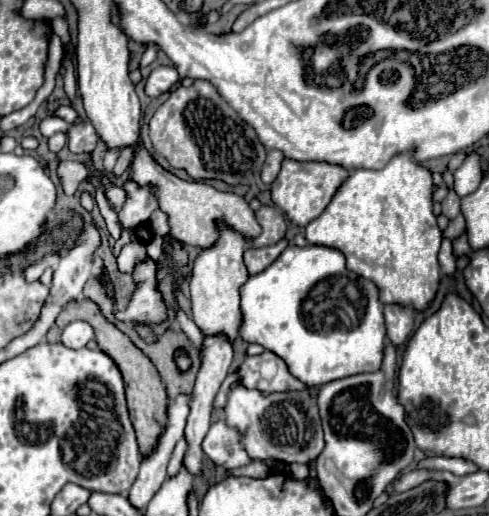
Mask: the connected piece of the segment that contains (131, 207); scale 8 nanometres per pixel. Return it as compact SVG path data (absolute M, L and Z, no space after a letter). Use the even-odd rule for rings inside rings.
M128 178L128 182L124 184L124 190L128 192L128 200L126 200L124 208L118 210L118 218L120 218L120 222L122 222L122 228L124 228L126 232L130 232L132 242L138 244L140 240L138 240L138 236L136 236L136 228L138 228L140 224L146 224L146 222L148 222L150 214L158 208L158 204L156 204L156 198L152 196L152 192L150 192L148 186L140 188L140 186L134 184L130 178Z

